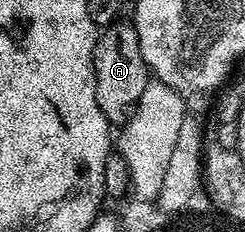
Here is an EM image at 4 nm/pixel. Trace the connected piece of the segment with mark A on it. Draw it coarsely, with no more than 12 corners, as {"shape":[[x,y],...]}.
{"shape":[[134,23],[95,45],[97,106],[122,126],[149,82]]}

